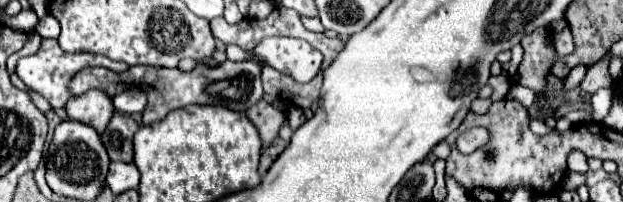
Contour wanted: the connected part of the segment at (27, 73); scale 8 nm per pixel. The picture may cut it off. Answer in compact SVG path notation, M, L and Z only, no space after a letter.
M43 39L41 49L33 57L25 57L25 59L19 61L17 75L21 77L21 81L27 87L41 93L51 103L51 107L57 109L57 107L65 107L67 99L71 99L71 95L67 91L69 79L85 67L105 67L105 69L111 69L115 73L121 73L121 71L129 69L129 65L125 65L125 63L117 63L117 61L111 61L111 59L95 55L95 53L65 53L55 39Z

